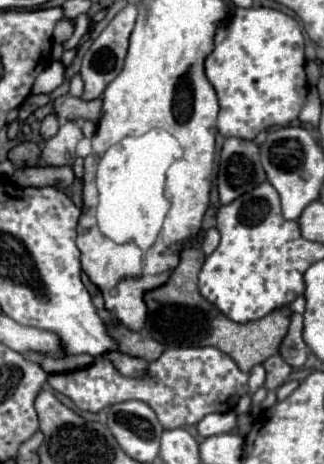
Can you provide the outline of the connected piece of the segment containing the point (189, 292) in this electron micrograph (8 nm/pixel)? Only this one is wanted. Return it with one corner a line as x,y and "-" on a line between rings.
184,248
180,254
182,260
178,268
172,272
168,284
152,290
146,294
148,304
148,332
166,344
168,348
174,346
216,346
218,350
226,352
242,372
250,372
252,366
262,364
266,358
278,354
278,346
282,344
288,326
290,326
290,310
278,308
272,314
264,316
262,320
238,324
228,320
218,308
214,308
208,300
202,298
198,288
198,272
202,268
202,260
206,260
204,252
198,248

